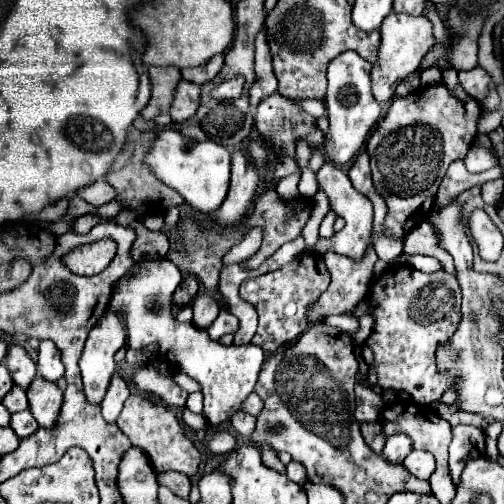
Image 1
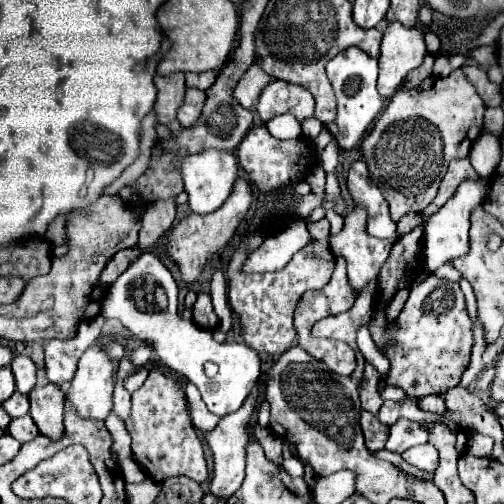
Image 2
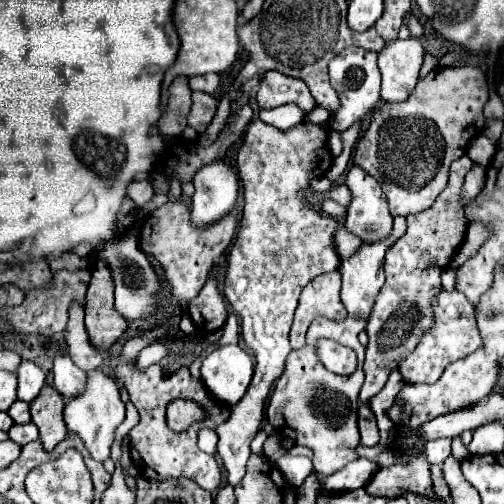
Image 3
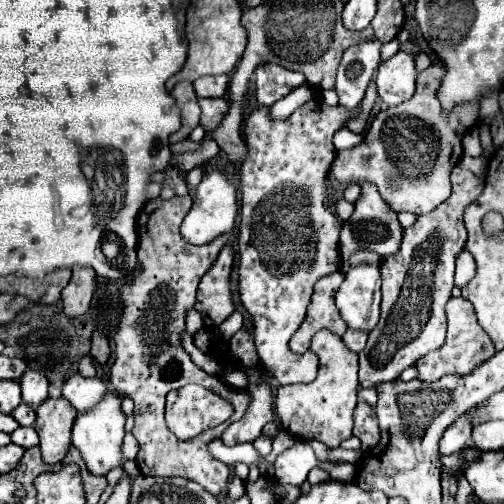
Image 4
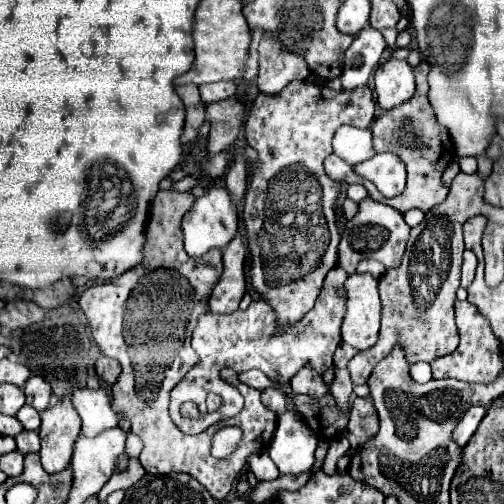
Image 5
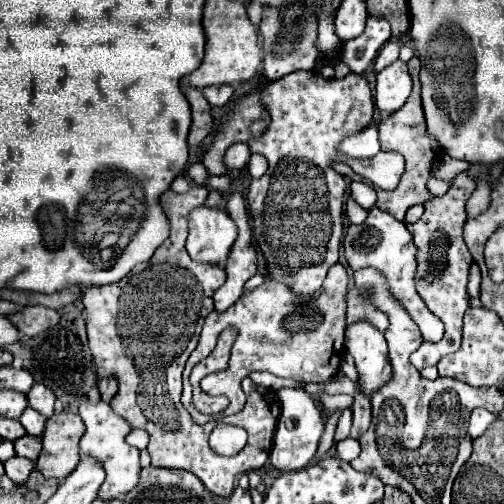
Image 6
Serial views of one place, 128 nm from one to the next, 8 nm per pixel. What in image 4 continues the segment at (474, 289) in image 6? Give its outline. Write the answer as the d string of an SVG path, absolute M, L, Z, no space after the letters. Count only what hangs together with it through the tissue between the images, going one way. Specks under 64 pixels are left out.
M462 252L456 260L456 286L462 288L474 276L474 270L476 270L474 258L468 252Z

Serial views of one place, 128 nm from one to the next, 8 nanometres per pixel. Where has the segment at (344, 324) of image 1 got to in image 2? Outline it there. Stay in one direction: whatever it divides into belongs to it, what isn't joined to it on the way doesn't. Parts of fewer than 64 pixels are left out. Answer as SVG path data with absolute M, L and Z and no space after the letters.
M360 326L358 328L358 349L362 352L362 356L380 372L380 374L386 374L388 372L388 360L376 350L376 344L370 336L370 330L368 326Z

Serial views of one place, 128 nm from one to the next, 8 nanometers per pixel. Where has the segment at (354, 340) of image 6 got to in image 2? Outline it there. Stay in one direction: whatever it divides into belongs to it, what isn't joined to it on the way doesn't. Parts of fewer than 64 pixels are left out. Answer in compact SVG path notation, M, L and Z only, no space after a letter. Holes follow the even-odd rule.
M354 206L346 214L344 228L338 234L328 238L328 246L330 246L334 256L344 256L346 258L346 262L348 262L348 280L350 280L350 284L356 292L360 292L370 280L374 280L378 276L378 272L386 264L386 260L390 256L390 248L392 248L390 242L368 236L368 232L366 232L366 212L360 206ZM413 212L406 214L396 223L398 235L403 236L409 233L410 230L414 230L420 222L422 222L422 218L419 214Z

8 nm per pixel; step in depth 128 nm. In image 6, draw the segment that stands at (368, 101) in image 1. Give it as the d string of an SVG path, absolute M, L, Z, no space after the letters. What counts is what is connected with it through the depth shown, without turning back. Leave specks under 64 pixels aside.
M368 18L366 30L348 42L344 42L342 62L348 64L352 74L364 74L366 68L374 62L382 44L390 40L390 24L384 18Z

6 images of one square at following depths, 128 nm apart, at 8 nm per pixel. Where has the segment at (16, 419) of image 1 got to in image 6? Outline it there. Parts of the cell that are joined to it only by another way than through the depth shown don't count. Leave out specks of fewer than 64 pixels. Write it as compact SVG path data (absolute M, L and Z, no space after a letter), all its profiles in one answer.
M26 434L26 436L22 436L20 440L16 440L14 446L16 446L16 454L18 454L18 456L36 460L38 454L40 454L40 450L42 450L42 440L40 440L38 436Z

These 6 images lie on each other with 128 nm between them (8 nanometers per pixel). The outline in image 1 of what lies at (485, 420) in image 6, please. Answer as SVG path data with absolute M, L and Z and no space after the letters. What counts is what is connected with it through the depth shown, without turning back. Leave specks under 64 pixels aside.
M412 450L404 460L404 468L420 480L428 480L434 472L434 456L422 450Z

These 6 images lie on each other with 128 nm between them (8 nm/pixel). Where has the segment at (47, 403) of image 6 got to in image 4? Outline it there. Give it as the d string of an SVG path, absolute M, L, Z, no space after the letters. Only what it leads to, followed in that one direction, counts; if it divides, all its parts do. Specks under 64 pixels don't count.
M26 370L24 376L20 378L20 386L22 386L22 400L32 408L36 408L40 402L48 398L48 380L44 374L36 370Z

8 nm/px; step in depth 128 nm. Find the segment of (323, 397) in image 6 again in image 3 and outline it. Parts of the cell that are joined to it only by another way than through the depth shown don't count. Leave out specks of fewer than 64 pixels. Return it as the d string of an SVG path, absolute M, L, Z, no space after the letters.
M252 120L236 156L246 204L236 242L228 256L224 296L242 320L242 338L254 352L256 366L248 392L240 404L230 408L228 420L216 428L218 454L230 486L236 486L246 474L250 442L262 426L266 396L272 382L282 374L286 356L292 352L288 332L298 296L310 280L336 270L340 264L332 242L338 222L314 210L302 196L308 182L326 174L330 164L332 154L326 146L326 130L314 124L298 124L280 132L262 120Z

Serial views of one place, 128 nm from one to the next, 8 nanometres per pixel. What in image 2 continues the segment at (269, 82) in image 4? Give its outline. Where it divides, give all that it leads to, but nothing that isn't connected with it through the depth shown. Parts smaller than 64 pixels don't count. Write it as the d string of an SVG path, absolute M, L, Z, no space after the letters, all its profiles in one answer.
M284 80L270 82L256 104L260 120L266 124L278 114L292 114L298 122L304 122L314 116L314 98L302 86L288 84Z

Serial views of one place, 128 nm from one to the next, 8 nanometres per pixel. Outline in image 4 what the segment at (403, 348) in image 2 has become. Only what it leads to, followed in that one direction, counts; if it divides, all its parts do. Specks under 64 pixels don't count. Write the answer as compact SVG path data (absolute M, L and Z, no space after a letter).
M462 296L450 298L446 304L446 316L448 316L446 342L436 352L428 352L428 356L422 356L414 364L414 368L418 370L418 380L422 382L436 382L444 374L470 374L474 366L478 366L480 362L488 360L494 354L494 344L492 340L488 340L488 334L480 328L474 308L468 300L464 300Z

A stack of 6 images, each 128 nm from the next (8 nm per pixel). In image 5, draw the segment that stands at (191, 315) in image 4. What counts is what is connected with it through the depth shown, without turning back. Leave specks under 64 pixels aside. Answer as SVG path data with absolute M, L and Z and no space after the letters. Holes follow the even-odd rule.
M340 266L332 268L324 280L324 286L320 290L320 296L318 296L314 308L298 324L294 324L294 328L290 328L288 332L282 332L282 334L276 332L274 310L262 300L254 300L246 312L236 310L232 314L204 314L204 316L200 316L200 320L192 332L192 348L196 350L200 362L170 392L172 422L184 434L200 434L206 428L210 428L212 424L232 418L242 410L244 398L238 394L238 390L234 386L226 384L220 378L220 370L226 366L236 372L246 372L250 368L258 368L274 382L288 382L290 376L294 376L306 362L310 362L316 372L324 372L332 364L332 356L334 356L338 344L342 342L340 324L342 324L342 318L346 312L342 286L344 286L346 278L348 278L348 274ZM208 392L214 392L222 398L222 406L212 414L206 410L206 394ZM184 402L194 402L200 410L200 416L198 418L182 416L180 406Z

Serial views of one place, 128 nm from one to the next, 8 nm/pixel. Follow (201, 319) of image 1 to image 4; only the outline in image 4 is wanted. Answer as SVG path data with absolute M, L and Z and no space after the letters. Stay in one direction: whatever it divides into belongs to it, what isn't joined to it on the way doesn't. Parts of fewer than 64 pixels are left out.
M224 246L216 262L204 274L198 286L194 310L200 312L208 330L220 326L236 310L230 290L232 264L234 264L234 250L230 246Z

